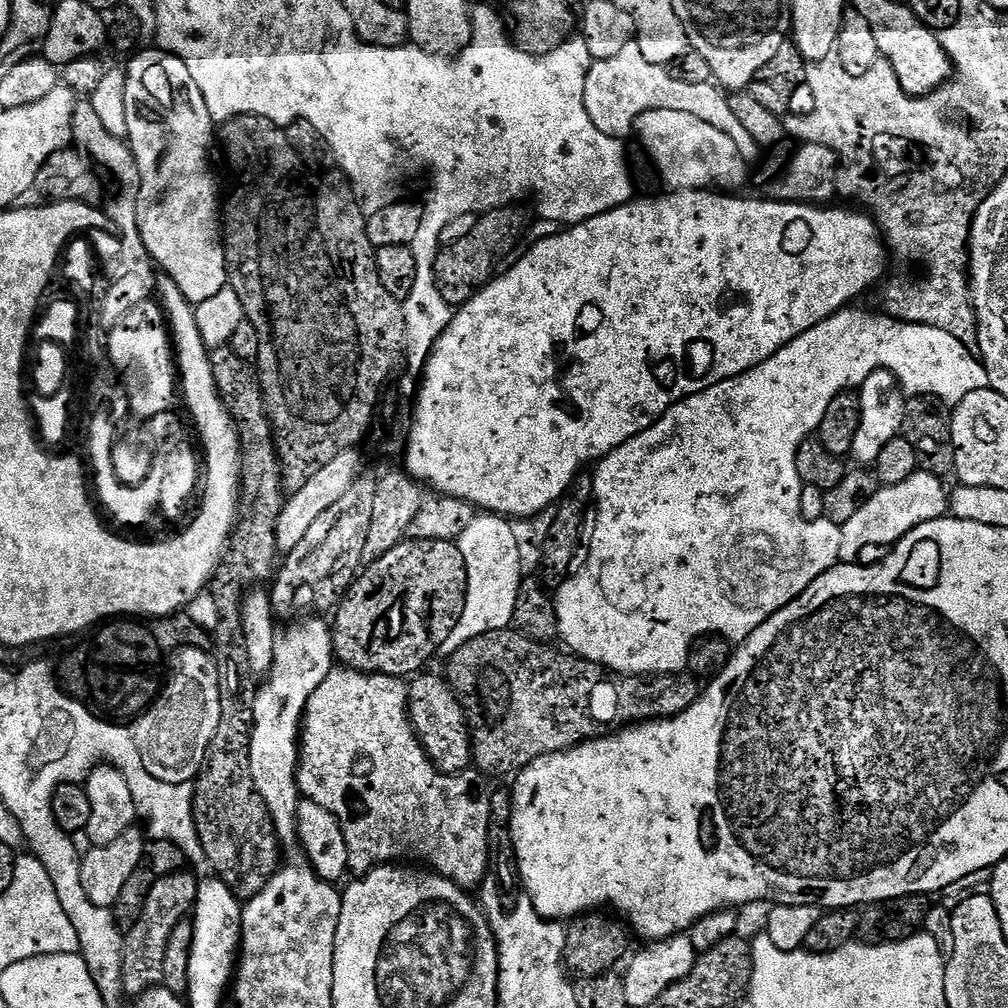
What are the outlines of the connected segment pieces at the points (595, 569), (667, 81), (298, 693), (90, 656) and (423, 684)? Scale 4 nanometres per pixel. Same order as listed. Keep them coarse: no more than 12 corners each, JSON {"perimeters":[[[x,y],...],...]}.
{"perimeters":[[[860,306],[595,465],[559,637],[629,678],[747,640],[841,563],[796,455],[893,372],[983,363]],[[631,42],[588,69],[597,130],[633,131],[654,110],[688,112],[739,137],[715,83],[678,82]],[[329,621],[285,632],[248,755],[276,835],[298,840],[299,738],[333,667]],[[184,614],[105,623],[58,664],[94,718],[132,722],[169,653],[200,646]],[[443,675],[408,684],[412,731],[439,772],[467,773],[472,733]]]}

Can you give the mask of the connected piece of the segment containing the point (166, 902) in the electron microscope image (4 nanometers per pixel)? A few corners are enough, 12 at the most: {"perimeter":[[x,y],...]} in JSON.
{"perimeter":[[188,870],[159,877],[124,936],[125,997],[163,985],[166,942],[195,909]]}

